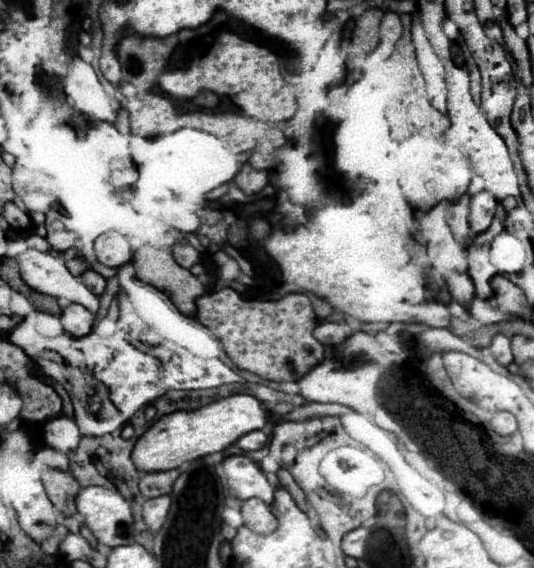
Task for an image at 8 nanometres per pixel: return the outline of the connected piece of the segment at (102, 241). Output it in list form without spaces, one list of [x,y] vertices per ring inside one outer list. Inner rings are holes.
[[[119,233],[99,235],[95,239],[95,255],[99,263],[103,263],[105,267],[113,267],[113,269],[129,263],[133,257],[129,241]]]

